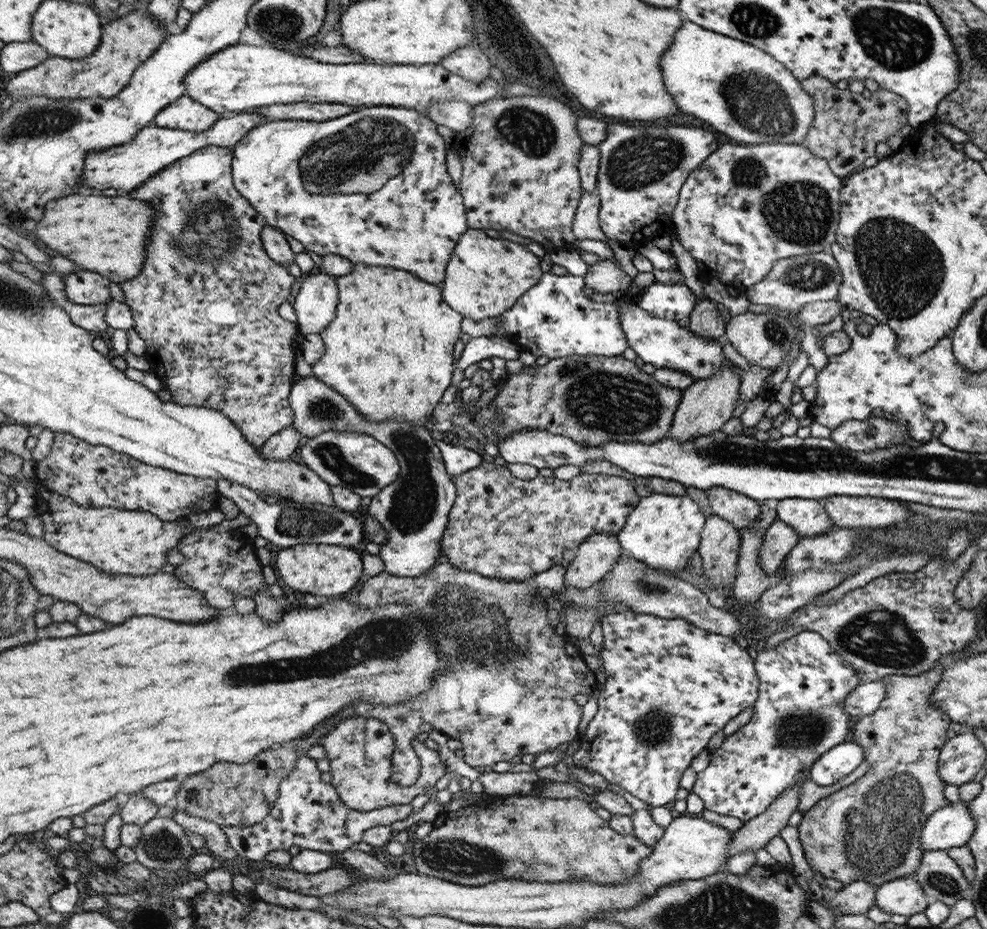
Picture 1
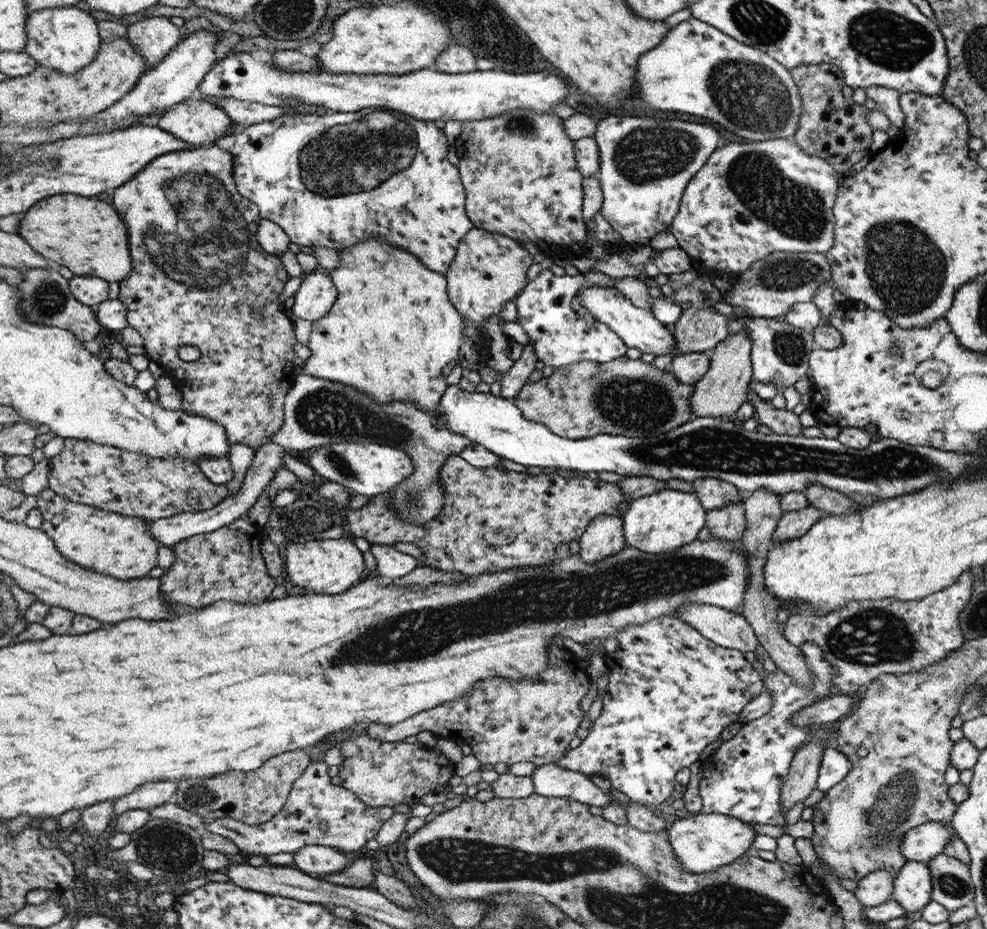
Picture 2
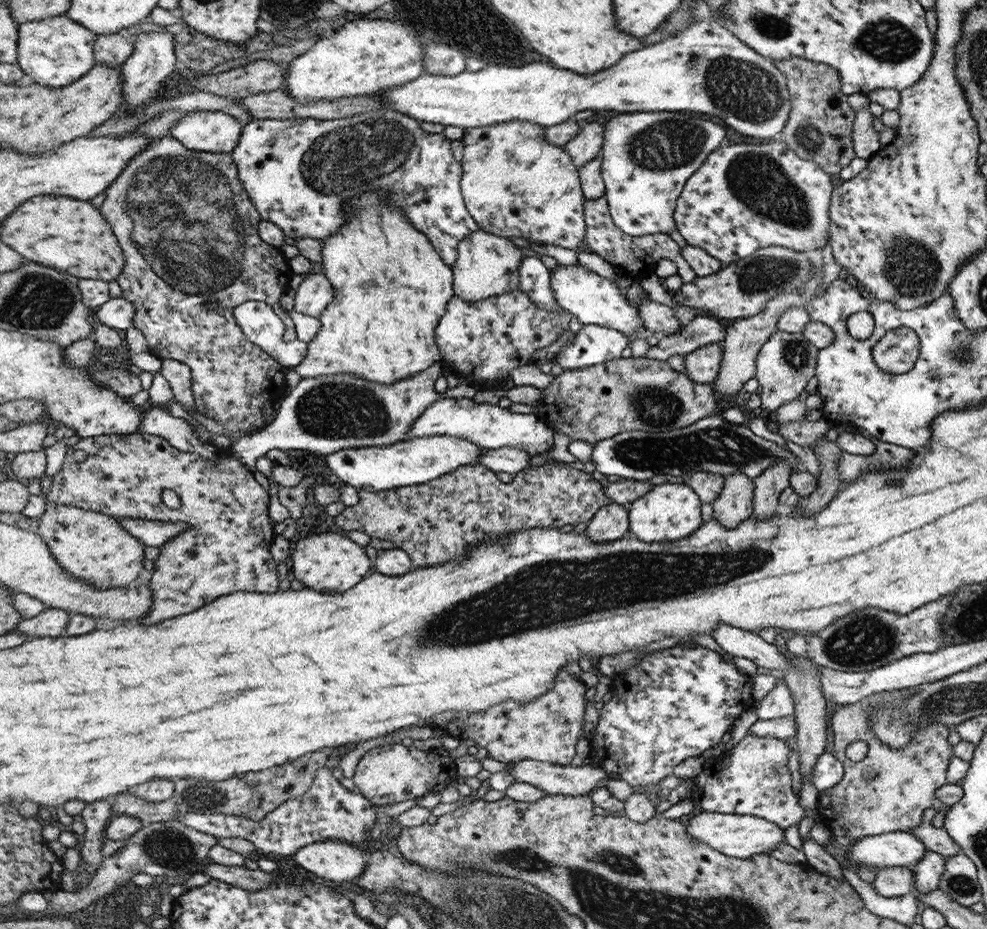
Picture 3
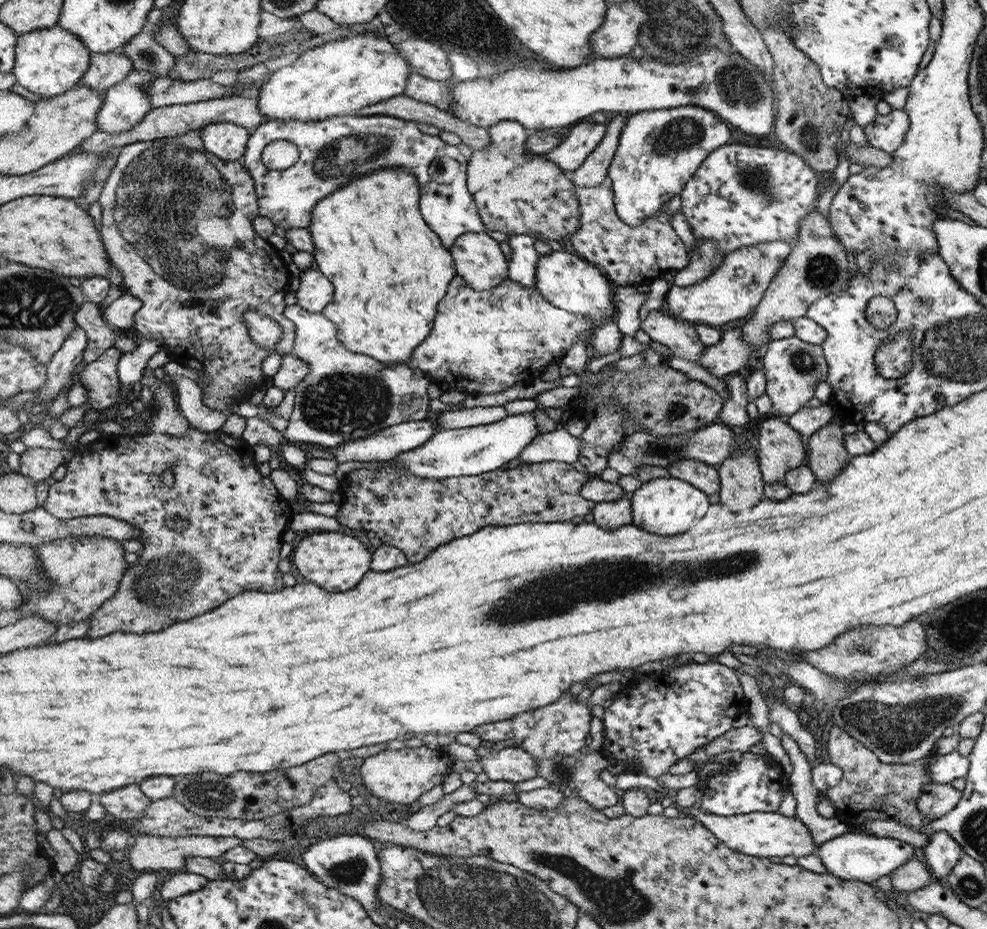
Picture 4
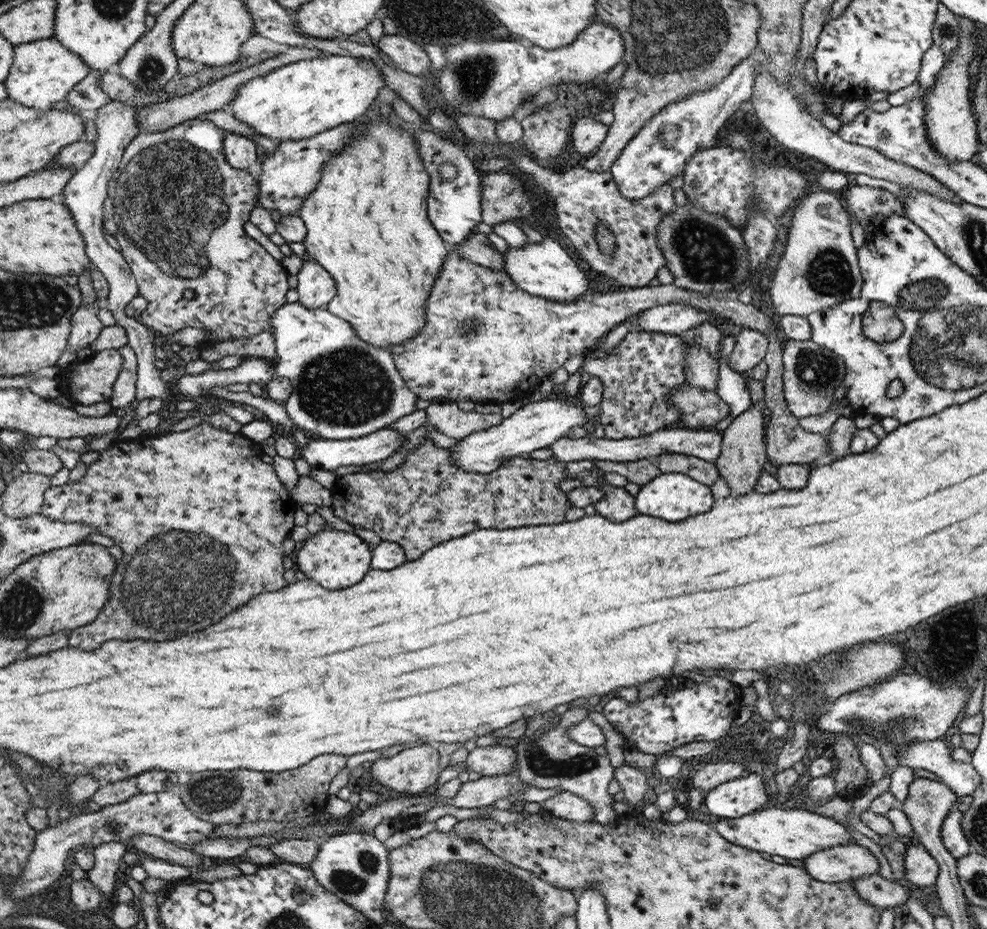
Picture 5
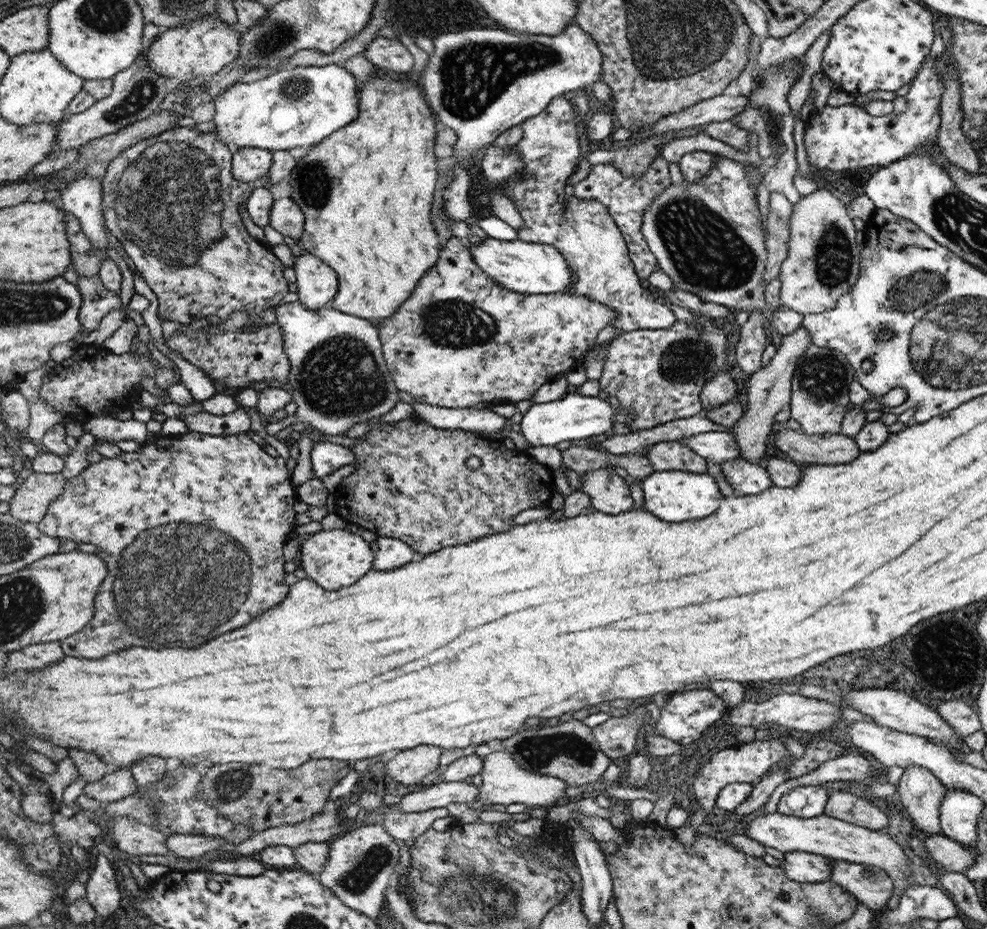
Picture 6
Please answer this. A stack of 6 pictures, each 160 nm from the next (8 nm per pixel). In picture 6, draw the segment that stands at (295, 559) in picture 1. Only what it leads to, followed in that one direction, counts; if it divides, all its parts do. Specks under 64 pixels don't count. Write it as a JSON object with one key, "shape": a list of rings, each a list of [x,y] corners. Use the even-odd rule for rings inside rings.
{"shape":[[[321,530],[304,537],[300,541],[300,564],[309,579],[317,581],[322,588],[338,590],[349,587],[372,570],[372,560],[376,560],[370,544],[349,530]]]}

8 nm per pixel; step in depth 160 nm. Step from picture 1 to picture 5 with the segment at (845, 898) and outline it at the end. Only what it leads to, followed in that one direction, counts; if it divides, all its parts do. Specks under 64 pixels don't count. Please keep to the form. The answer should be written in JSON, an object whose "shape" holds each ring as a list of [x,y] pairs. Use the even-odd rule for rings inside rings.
{"shape":[[[909,844],[905,856],[906,880],[918,887],[932,886],[938,879],[938,863],[927,851],[927,848],[918,844]]]}

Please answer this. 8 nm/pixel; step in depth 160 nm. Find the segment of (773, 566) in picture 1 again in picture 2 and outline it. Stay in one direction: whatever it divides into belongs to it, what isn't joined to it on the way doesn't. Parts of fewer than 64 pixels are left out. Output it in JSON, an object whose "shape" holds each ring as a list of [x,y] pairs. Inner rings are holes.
{"shape":[[[812,504],[801,508],[800,510],[788,511],[783,513],[781,520],[773,534],[773,542],[792,540],[800,538],[809,531],[809,528],[816,524],[822,518],[823,512]]]}

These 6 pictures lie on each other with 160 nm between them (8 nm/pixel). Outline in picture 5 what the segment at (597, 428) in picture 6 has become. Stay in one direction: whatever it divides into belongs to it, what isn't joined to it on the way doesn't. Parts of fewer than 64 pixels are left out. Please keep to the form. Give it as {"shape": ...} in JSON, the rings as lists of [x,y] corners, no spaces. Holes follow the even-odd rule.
{"shape":[[[577,398],[567,402],[566,400],[542,400],[532,402],[518,409],[508,418],[504,418],[500,424],[490,426],[484,430],[473,432],[458,441],[457,445],[450,447],[450,462],[454,468],[464,472],[476,472],[490,474],[514,456],[530,454],[539,448],[546,448],[566,436],[574,426],[583,428],[587,424],[585,405]]]}

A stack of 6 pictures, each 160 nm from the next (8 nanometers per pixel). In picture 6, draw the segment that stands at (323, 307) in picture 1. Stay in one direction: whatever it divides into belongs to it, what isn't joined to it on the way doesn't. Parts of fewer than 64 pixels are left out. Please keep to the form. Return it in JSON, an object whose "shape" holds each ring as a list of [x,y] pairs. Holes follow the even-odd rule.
{"shape":[[[303,250],[300,256],[294,258],[293,263],[297,274],[297,294],[306,308],[317,311],[336,298],[339,291],[337,272],[321,257]]]}

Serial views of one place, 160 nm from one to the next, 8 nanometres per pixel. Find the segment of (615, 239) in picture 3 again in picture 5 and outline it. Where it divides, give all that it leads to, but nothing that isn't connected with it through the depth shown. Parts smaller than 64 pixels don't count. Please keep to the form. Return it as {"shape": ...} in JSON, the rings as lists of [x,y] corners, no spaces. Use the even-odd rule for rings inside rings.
{"shape":[[[520,149],[510,151],[506,157],[520,172],[530,174],[535,187],[546,191],[554,200],[562,234],[595,272],[613,278],[622,288],[645,287],[656,278],[658,269],[666,264],[665,255],[657,243],[657,226],[661,218],[671,213],[675,206],[669,183],[661,184],[646,198],[631,202],[621,195],[611,171],[590,172],[578,166],[560,173],[537,165],[528,152]],[[600,223],[606,225],[617,239],[613,254],[604,254],[596,244],[595,228]]]}

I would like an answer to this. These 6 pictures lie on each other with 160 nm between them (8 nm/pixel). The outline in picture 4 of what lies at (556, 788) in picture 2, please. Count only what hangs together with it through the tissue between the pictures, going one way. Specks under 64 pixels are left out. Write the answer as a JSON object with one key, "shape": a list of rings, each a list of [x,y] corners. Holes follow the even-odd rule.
{"shape":[[[492,747],[475,749],[483,763],[483,771],[490,781],[532,782],[537,776],[536,759],[522,747],[504,747],[495,751]]]}

